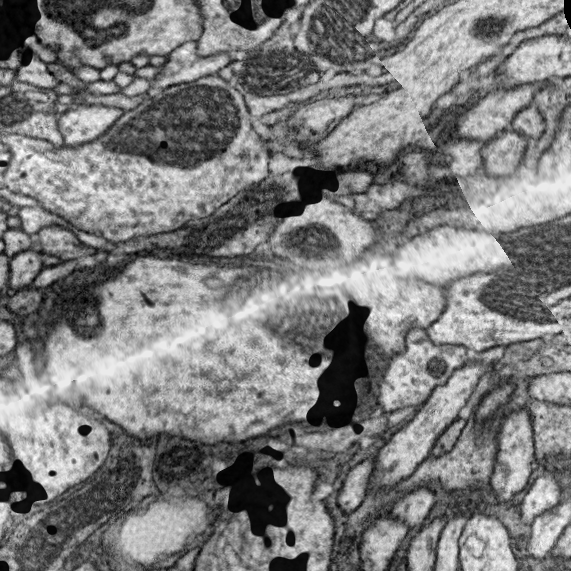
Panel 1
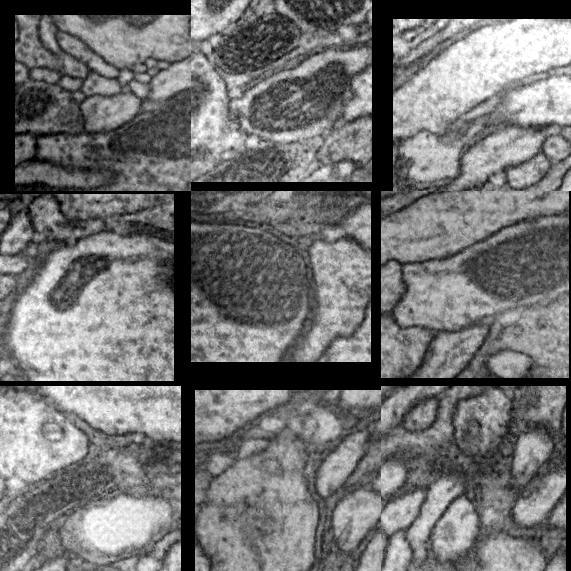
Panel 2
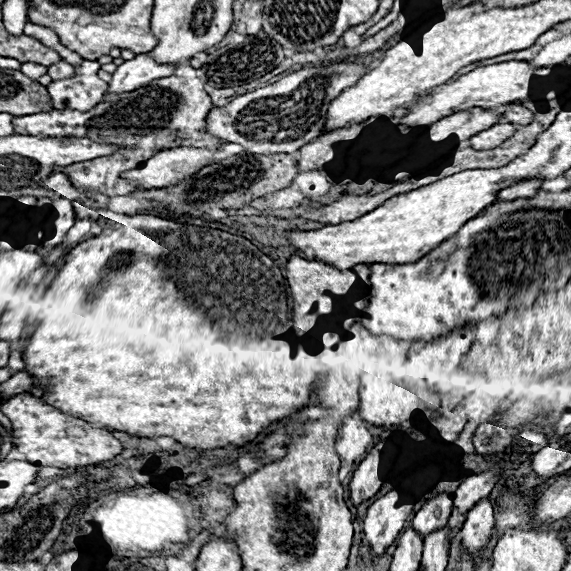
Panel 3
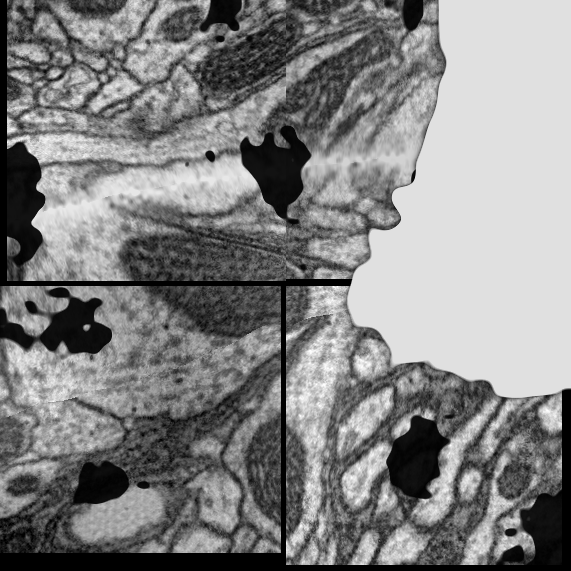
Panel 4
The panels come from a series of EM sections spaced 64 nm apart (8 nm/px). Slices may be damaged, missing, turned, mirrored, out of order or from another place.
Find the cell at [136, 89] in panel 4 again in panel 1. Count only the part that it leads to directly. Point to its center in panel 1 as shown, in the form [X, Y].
[184, 66]

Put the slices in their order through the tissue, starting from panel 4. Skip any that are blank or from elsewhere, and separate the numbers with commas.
4, 3, 2, 1

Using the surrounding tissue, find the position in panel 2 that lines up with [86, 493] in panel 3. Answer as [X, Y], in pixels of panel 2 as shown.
[58, 506]

